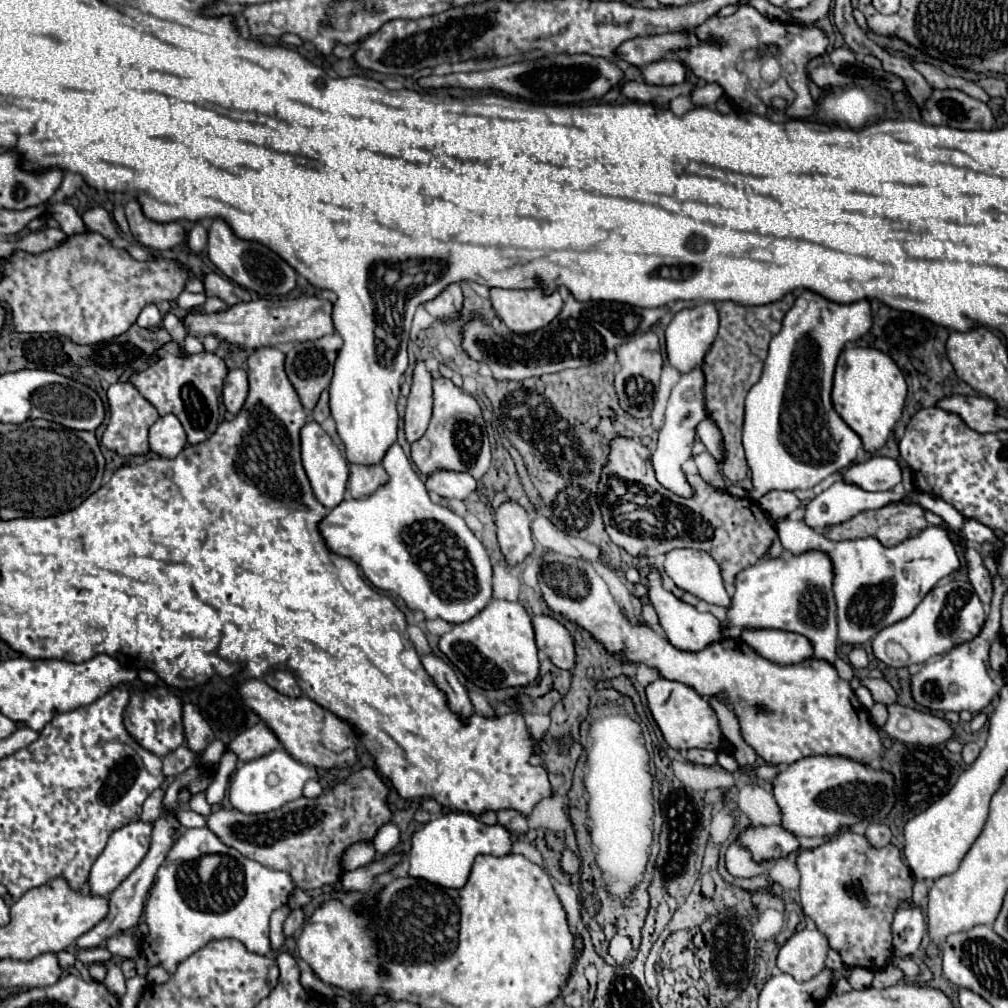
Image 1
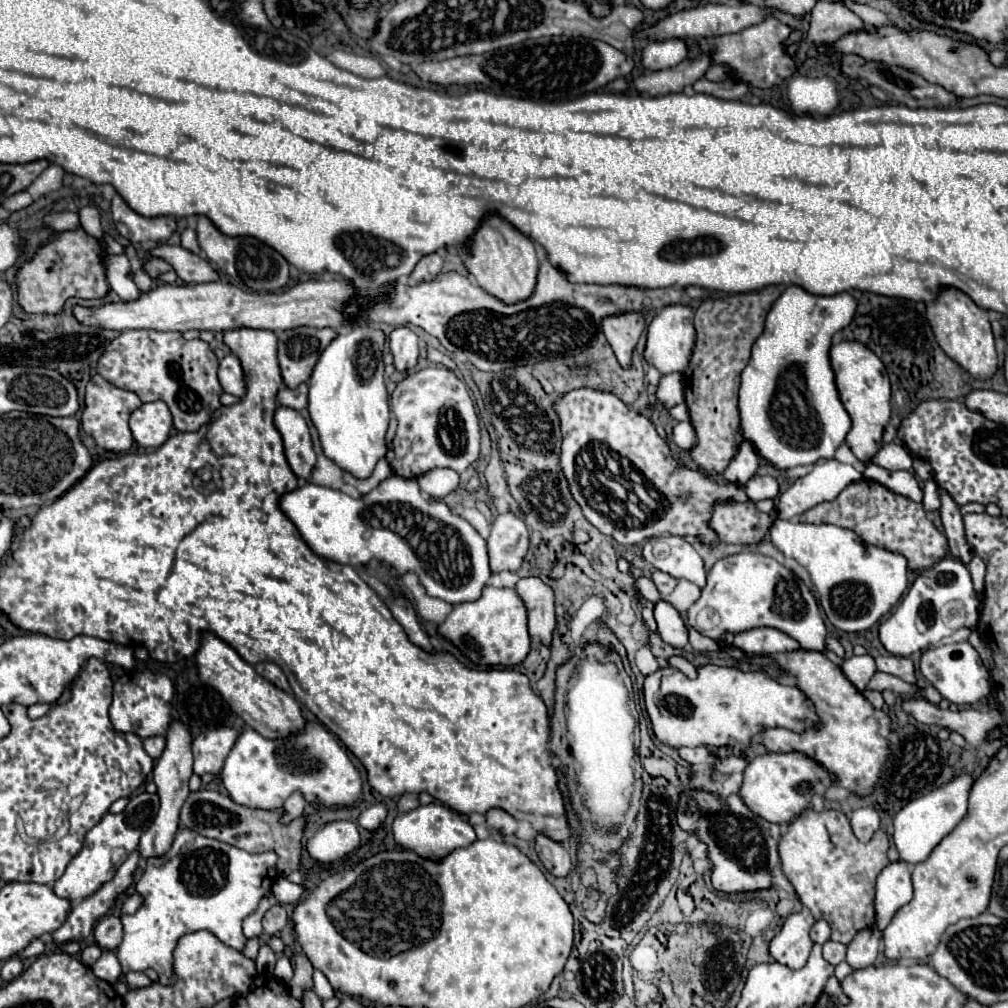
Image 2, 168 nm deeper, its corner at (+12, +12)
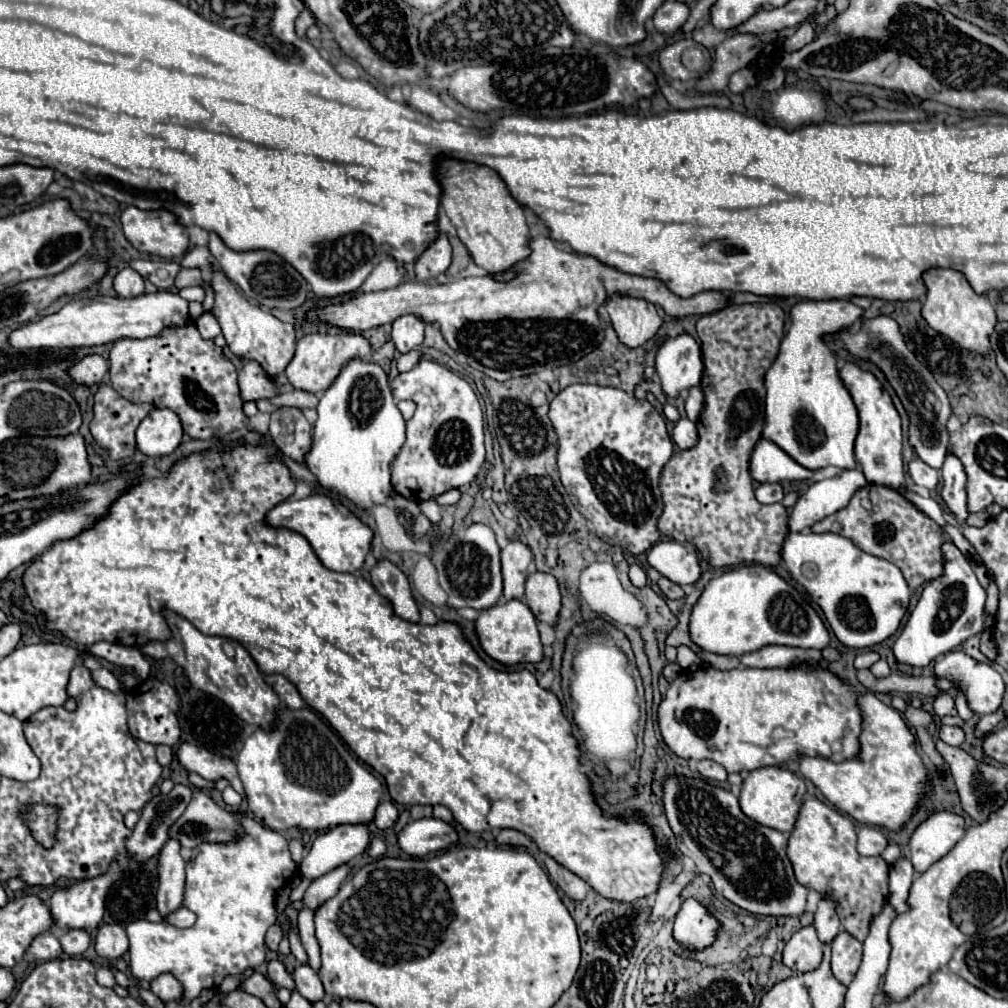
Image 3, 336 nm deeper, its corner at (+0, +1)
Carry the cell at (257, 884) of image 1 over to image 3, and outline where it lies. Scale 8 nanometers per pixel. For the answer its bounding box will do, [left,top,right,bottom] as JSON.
[127,817,297,1005]

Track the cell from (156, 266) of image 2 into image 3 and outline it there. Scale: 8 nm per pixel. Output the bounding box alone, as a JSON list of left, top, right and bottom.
[175,269,201,289]

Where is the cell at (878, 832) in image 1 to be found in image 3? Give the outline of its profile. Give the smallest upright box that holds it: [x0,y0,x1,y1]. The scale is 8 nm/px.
[857,825,887,855]

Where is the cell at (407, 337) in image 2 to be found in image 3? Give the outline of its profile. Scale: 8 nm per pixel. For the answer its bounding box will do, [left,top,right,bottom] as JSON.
[391,315,425,353]

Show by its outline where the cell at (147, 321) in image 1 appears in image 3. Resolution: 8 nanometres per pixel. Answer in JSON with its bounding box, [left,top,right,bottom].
[113,267,145,297]

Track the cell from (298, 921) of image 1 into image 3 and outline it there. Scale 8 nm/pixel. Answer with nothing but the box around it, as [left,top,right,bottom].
[265,925,285,951]

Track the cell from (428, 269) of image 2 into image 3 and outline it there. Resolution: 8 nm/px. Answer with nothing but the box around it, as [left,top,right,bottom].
[413,233,451,281]

